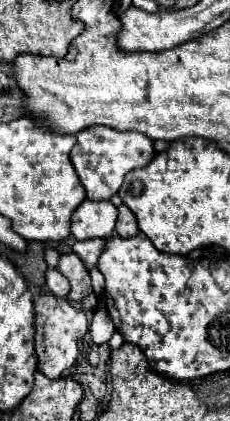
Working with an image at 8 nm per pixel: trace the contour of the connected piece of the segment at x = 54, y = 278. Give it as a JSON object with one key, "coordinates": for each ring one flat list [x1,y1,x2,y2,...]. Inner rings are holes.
{"coordinates":[[49,269,45,273,47,277,47,289,55,295,55,297,67,297,71,291,71,285,67,281,67,277,63,277,57,269]]}

